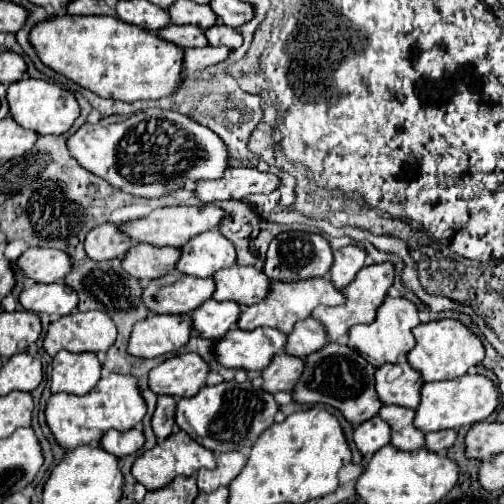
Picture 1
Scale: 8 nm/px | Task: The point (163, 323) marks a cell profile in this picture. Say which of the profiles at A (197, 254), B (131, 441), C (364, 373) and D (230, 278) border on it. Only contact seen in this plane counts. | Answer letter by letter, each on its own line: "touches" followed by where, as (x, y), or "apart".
A: apart
B: apart
C: apart
D: apart

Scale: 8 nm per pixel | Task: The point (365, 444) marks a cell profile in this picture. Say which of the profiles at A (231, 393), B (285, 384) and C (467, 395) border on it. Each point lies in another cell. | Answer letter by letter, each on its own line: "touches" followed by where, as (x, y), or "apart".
A: apart
B: apart
C: apart

